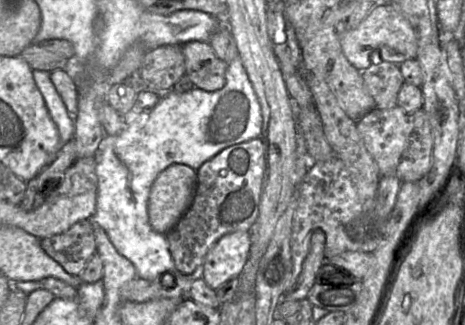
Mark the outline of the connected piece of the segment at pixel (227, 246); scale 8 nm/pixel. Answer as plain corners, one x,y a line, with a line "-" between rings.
236,231
224,235
207,253
199,275
210,288
219,289
227,281
239,277
248,259
250,247
249,231

